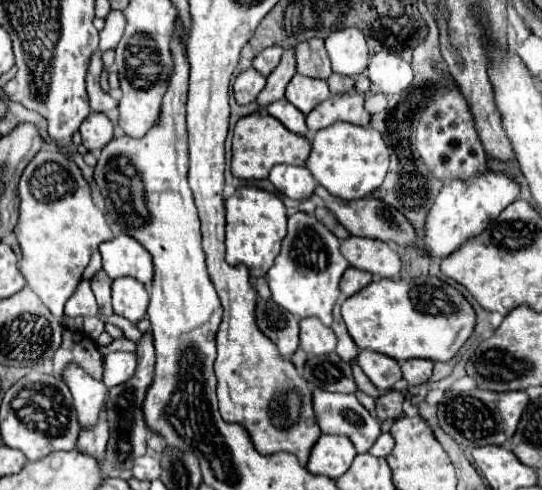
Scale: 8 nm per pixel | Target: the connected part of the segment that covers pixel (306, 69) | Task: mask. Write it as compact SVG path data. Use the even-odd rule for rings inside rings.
M310 39L306 43L296 45L296 61L298 61L296 71L306 77L328 79L332 75L330 59L322 39Z

